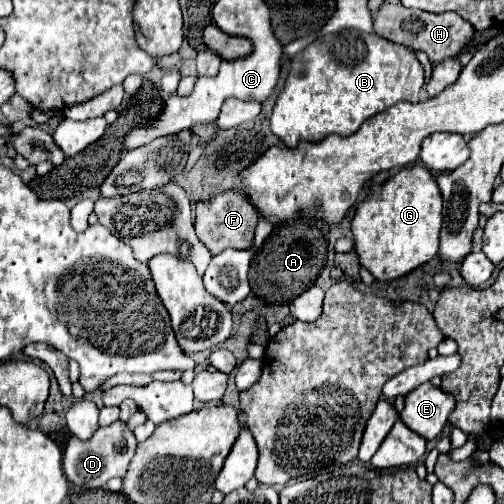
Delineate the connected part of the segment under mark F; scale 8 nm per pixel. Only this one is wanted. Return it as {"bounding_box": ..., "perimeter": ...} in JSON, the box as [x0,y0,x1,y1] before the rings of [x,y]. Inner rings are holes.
{"bounding_box":[195,188,259,254],"perimeter":[[[241,188],[225,190],[221,194],[215,194],[209,202],[197,204],[197,218],[195,218],[195,230],[199,240],[213,252],[219,254],[227,248],[235,250],[249,250],[253,246],[255,238],[255,226],[259,222],[259,210],[253,208],[251,200],[247,200],[247,192]]]}

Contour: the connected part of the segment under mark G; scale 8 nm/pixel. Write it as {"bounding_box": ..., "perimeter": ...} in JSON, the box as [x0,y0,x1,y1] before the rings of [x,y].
{"bounding_box":[351,164,441,282],"perimeter":[[[419,164],[401,168],[383,184],[383,194],[371,194],[357,206],[351,232],[359,264],[381,282],[413,272],[437,254],[441,218],[441,194],[433,174]]]}

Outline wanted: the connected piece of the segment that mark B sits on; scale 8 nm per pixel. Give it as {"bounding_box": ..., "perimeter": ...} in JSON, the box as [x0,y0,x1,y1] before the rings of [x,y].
{"bounding_box":[271,30,423,148],"perimeter":[[[359,30],[319,36],[291,60],[287,82],[271,114],[271,130],[287,148],[297,148],[301,140],[321,142],[329,134],[351,136],[367,118],[393,104],[419,102],[423,84],[423,66],[407,46]]]}

